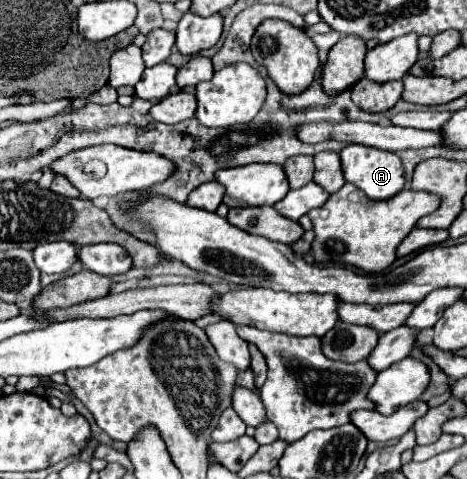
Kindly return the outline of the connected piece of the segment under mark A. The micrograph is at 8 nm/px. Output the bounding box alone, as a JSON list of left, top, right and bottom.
[340,144,404,200]

